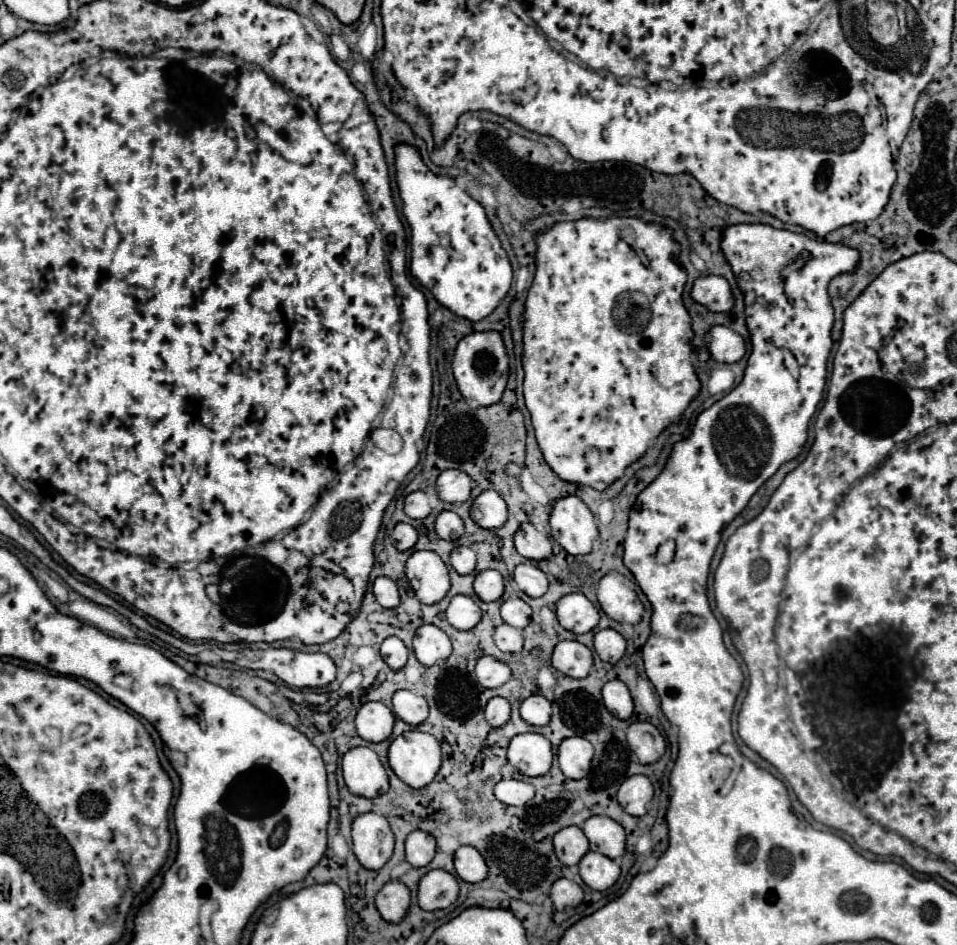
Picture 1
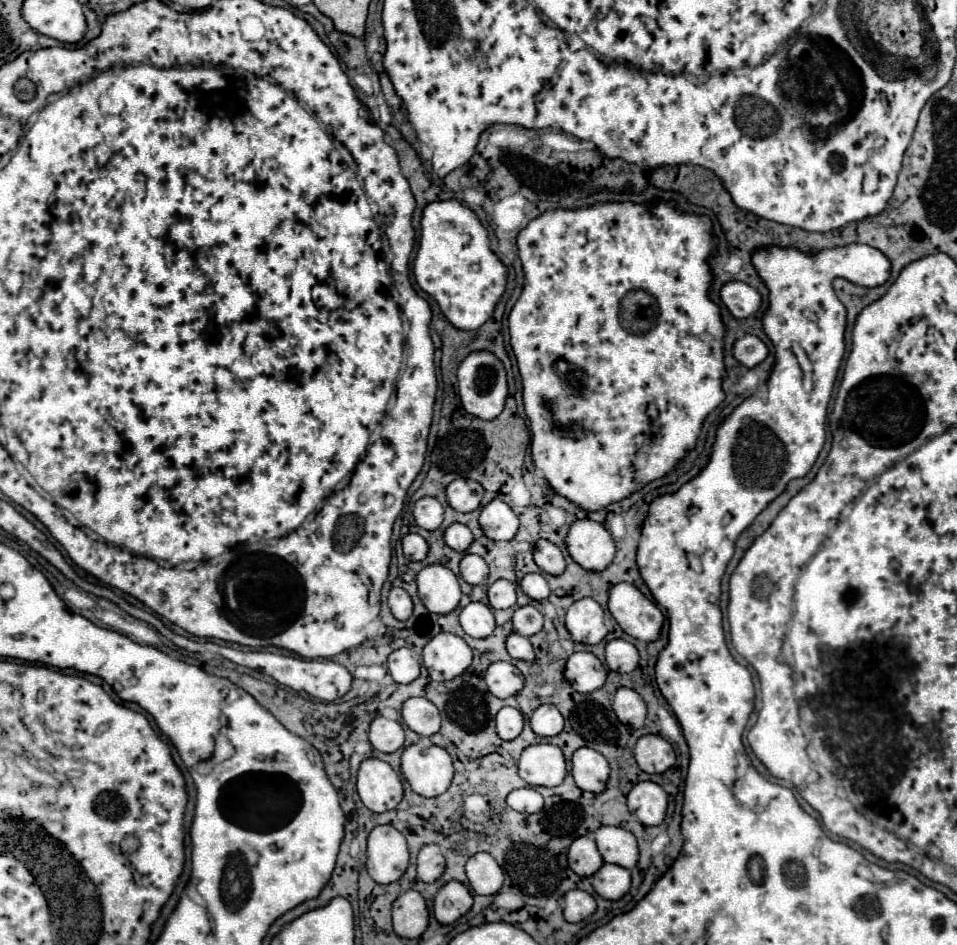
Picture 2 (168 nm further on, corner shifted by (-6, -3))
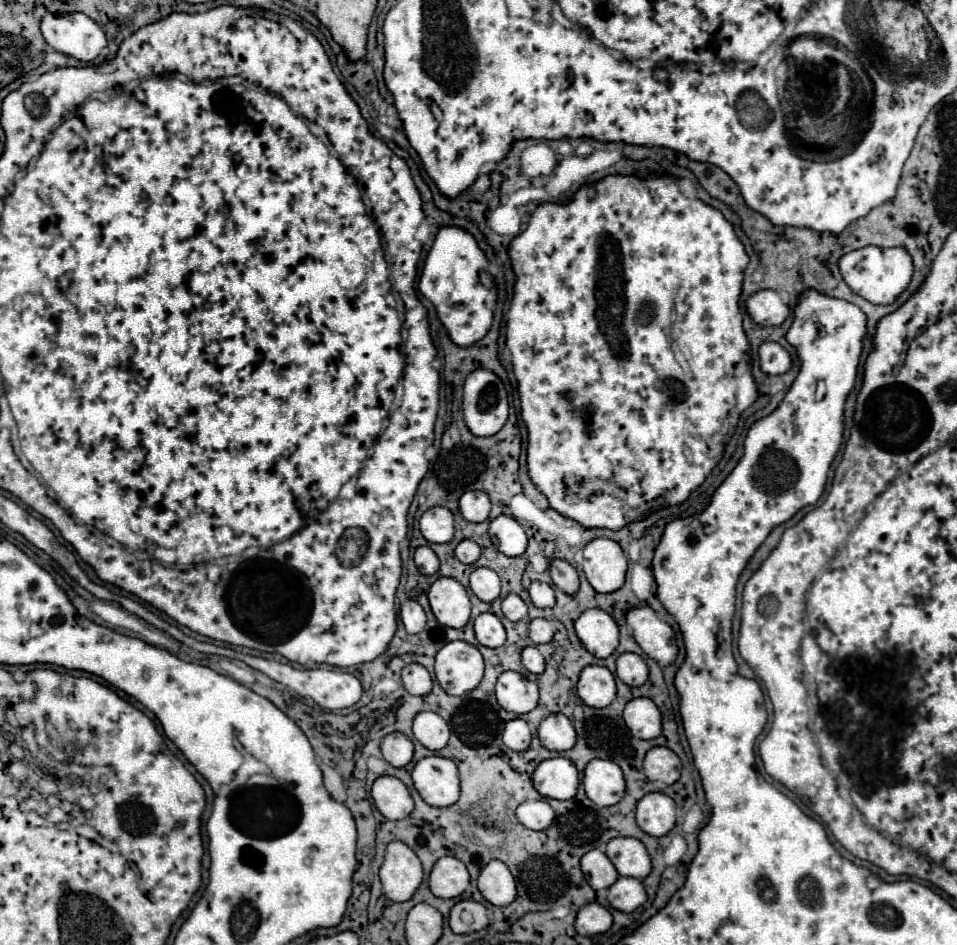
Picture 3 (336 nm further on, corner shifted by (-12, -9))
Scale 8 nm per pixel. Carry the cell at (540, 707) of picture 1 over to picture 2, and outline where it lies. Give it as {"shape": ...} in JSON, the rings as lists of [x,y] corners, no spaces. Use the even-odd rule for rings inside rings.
{"shape":[[[541,705],[531,715],[531,727],[539,737],[555,737],[563,731],[563,715],[555,705]]]}

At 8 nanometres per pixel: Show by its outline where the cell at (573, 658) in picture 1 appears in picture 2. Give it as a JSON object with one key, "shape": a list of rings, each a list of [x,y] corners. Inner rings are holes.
{"shape":[[[581,651],[581,653],[573,653],[567,659],[565,679],[579,693],[593,693],[605,683],[607,671],[593,653]]]}

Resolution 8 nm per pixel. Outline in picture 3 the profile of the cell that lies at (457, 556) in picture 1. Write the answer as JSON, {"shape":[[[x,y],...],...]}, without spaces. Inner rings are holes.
{"shape":[[[477,567],[477,569],[471,573],[471,591],[473,591],[481,601],[491,603],[493,599],[499,597],[499,591],[501,591],[499,575],[497,575],[493,569],[489,569],[489,567]]]}

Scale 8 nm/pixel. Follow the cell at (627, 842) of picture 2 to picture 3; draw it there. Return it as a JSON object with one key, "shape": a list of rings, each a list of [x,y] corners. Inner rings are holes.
{"shape":[[[613,837],[607,843],[607,857],[615,865],[619,875],[645,879],[651,871],[651,861],[643,843],[635,837]]]}

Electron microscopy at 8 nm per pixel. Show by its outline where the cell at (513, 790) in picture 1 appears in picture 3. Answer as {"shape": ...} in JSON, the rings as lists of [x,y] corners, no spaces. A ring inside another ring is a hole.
{"shape":[[[533,801],[533,803],[521,803],[517,807],[517,819],[521,825],[535,829],[535,831],[543,831],[551,825],[555,813],[551,809],[551,805],[547,801]]]}

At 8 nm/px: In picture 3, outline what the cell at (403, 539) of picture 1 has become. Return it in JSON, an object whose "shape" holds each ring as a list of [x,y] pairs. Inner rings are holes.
{"shape":[[[417,547],[413,559],[415,559],[419,573],[423,573],[423,575],[433,575],[439,569],[439,559],[433,553],[433,549],[429,549],[429,547]]]}

